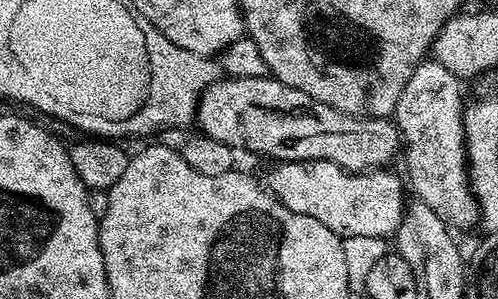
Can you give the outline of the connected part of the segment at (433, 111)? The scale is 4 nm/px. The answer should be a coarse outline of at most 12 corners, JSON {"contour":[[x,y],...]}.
{"contour":[[421,60],[394,112],[408,185],[451,228],[479,222],[461,80]]}

